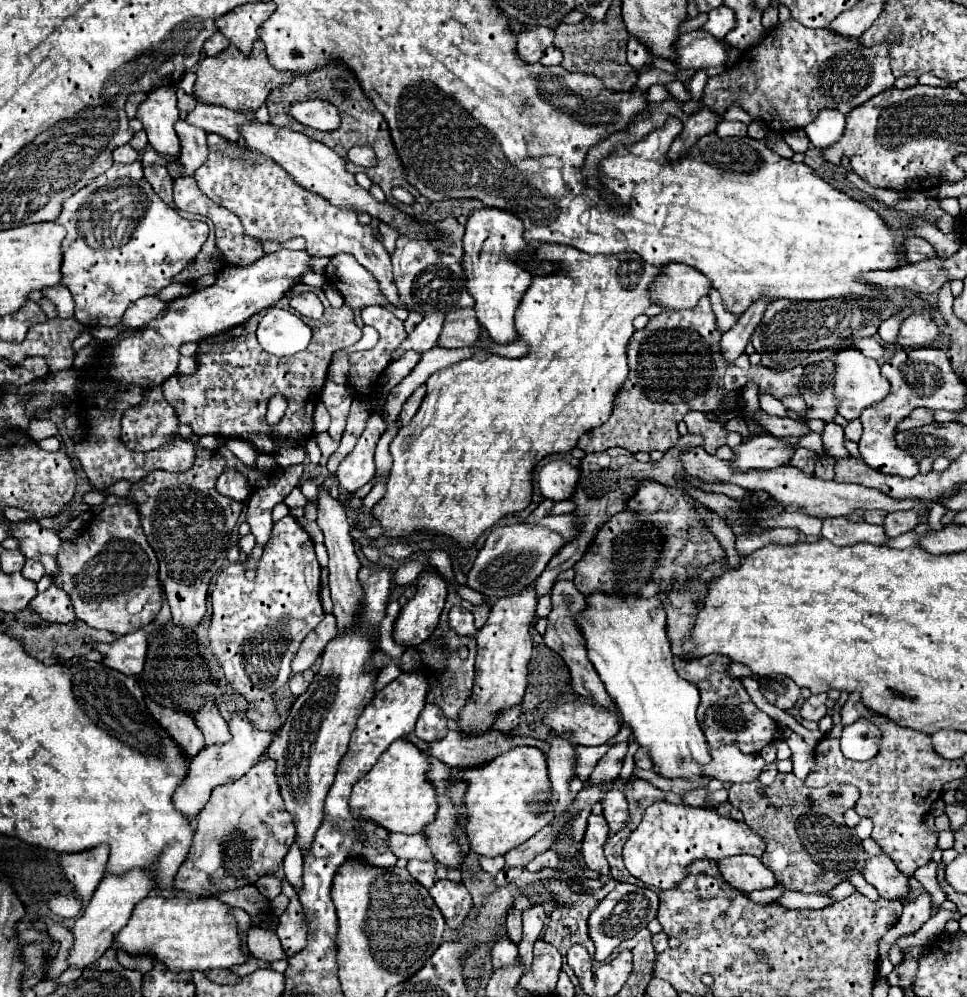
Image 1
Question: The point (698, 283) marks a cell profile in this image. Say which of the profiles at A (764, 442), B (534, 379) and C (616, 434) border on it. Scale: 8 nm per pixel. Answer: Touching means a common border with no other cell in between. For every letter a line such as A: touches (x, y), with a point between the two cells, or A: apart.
A: apart
B: touches (650, 285)
C: touches (686, 308)

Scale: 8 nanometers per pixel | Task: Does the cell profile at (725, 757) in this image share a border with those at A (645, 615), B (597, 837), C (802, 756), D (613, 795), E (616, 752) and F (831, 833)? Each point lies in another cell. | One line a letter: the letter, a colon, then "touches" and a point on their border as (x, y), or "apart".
A: touches (706, 764)
B: apart
C: apart
D: apart
E: apart
F: touches (744, 781)

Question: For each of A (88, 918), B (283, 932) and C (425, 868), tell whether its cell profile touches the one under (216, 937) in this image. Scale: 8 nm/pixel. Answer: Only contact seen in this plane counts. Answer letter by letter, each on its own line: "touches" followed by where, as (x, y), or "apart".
A: touches (129, 917)
B: apart
C: apart

